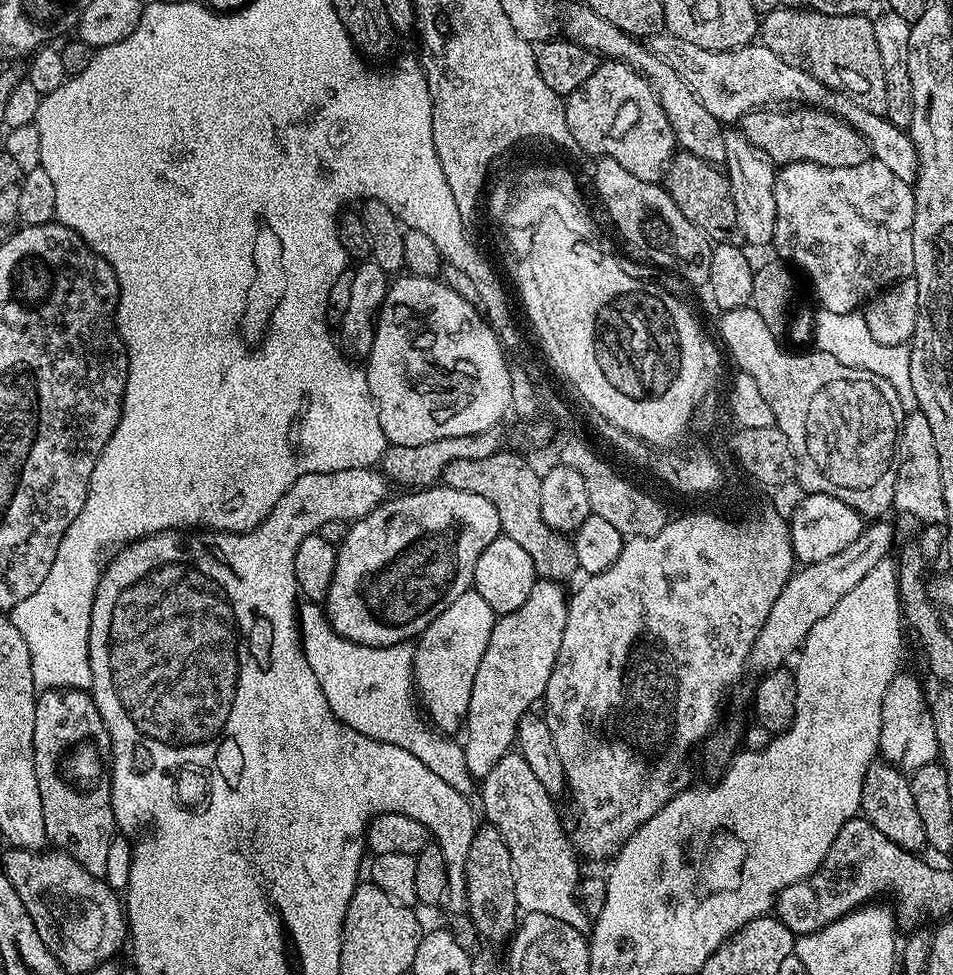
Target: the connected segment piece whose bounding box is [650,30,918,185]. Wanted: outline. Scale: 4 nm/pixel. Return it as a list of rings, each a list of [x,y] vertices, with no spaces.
[[[665,30],[651,37],[650,47],[658,58],[681,75],[699,102],[721,122],[736,122],[748,112],[769,106],[807,106],[827,110],[862,134],[868,143],[871,159],[882,162],[882,166],[888,167],[897,178],[902,178],[902,182],[915,185],[918,150],[914,150],[905,129],[894,126],[894,122],[880,112],[871,112],[847,92],[829,88],[821,77],[811,76],[798,66],[790,66],[790,62],[782,62],[782,58],[778,58],[778,54],[764,43],[753,42],[730,52],[711,52],[702,50],[702,46],[693,46],[683,38],[674,38],[674,34]]]

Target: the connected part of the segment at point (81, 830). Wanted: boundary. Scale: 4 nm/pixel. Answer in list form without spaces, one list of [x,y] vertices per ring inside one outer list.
[[[66,688],[37,695],[34,774],[38,774],[38,794],[42,794],[46,834],[57,849],[68,851],[82,870],[101,878],[107,877],[110,844],[118,834],[112,809],[112,778],[96,745],[103,745],[107,739],[102,714],[98,714],[98,706],[87,691]]]

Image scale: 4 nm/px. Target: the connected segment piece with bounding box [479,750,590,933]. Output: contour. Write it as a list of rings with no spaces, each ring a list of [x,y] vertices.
[[[519,751],[506,753],[486,774],[479,785],[480,804],[484,807],[484,816],[491,827],[502,834],[510,850],[510,862],[514,862],[514,898],[521,913],[550,913],[554,918],[574,926],[574,930],[587,933],[590,918],[580,905],[581,861],[574,849],[566,828],[560,825],[560,816],[556,813],[557,801],[538,782],[534,770],[526,763]]]

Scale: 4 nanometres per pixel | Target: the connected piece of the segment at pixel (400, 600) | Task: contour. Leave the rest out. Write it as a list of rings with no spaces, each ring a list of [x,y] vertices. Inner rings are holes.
[[[443,486],[408,490],[403,494],[405,496],[394,497],[395,495],[393,495],[391,498],[385,499],[384,503],[379,504],[370,514],[366,514],[360,520],[351,521],[346,538],[336,549],[334,578],[330,582],[330,590],[324,596],[322,607],[332,629],[342,638],[355,644],[371,648],[389,648],[395,644],[415,641],[420,633],[431,626],[434,618],[438,618],[438,614],[442,614],[442,610],[446,610],[463,592],[472,588],[474,566],[478,562],[482,550],[486,550],[486,546],[490,546],[490,542],[494,542],[494,538],[501,535],[498,510],[494,510],[494,506],[490,506],[490,502],[486,502],[486,498],[480,497],[479,494],[466,494],[466,490],[454,490]]]

